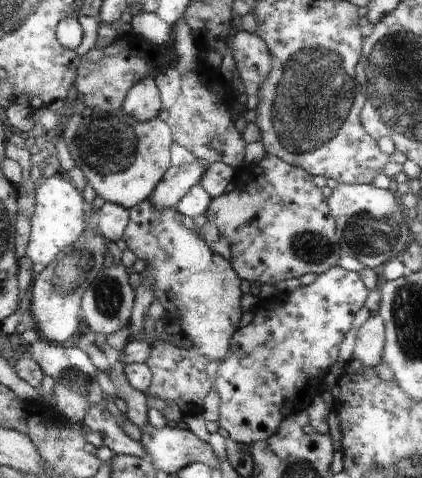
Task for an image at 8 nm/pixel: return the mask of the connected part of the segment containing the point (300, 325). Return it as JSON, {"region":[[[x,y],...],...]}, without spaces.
{"region":[[[339,266],[319,274],[309,286],[299,286],[287,294],[287,298],[269,298],[265,306],[253,310],[253,318],[247,326],[241,326],[231,338],[229,356],[219,362],[215,372],[213,390],[219,396],[219,426],[227,430],[229,438],[239,446],[257,444],[277,434],[283,420],[293,418],[297,412],[307,412],[309,406],[319,404],[325,390],[327,370],[339,356],[339,344],[351,332],[351,322],[357,318],[367,300],[367,288],[359,280],[357,272],[347,272]]]}

